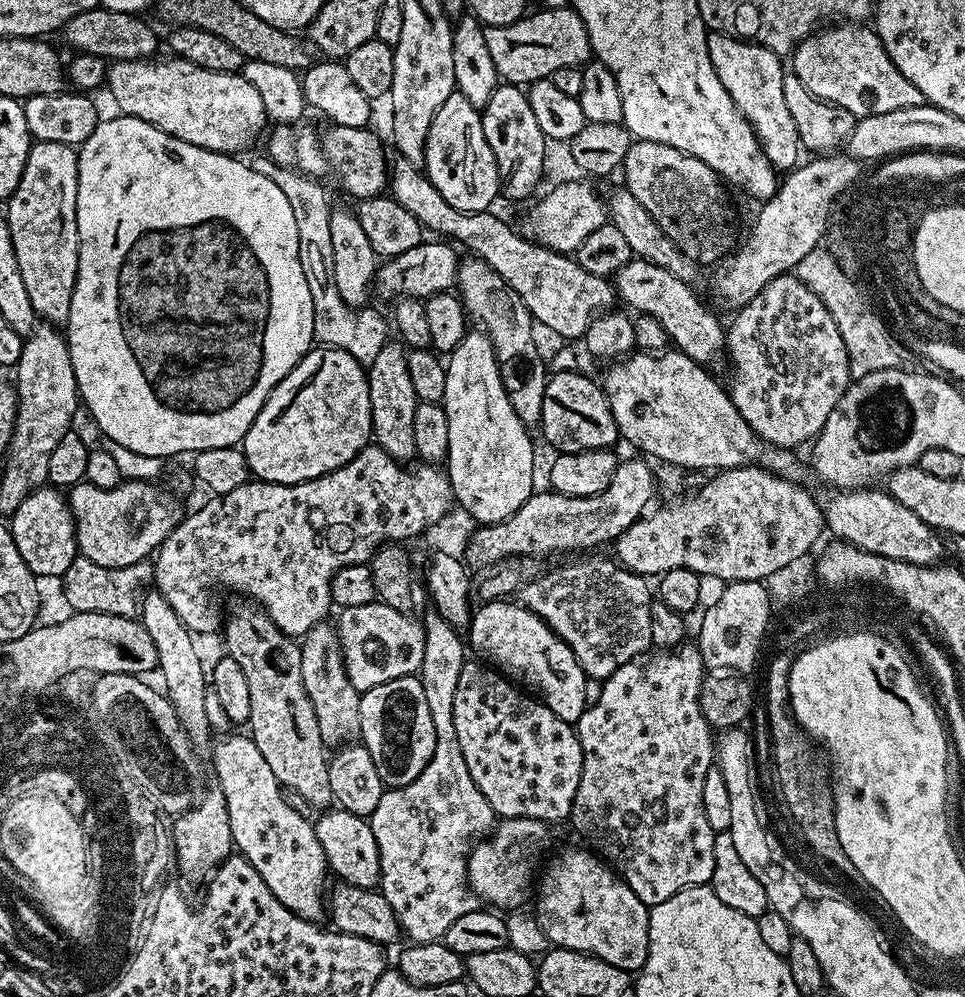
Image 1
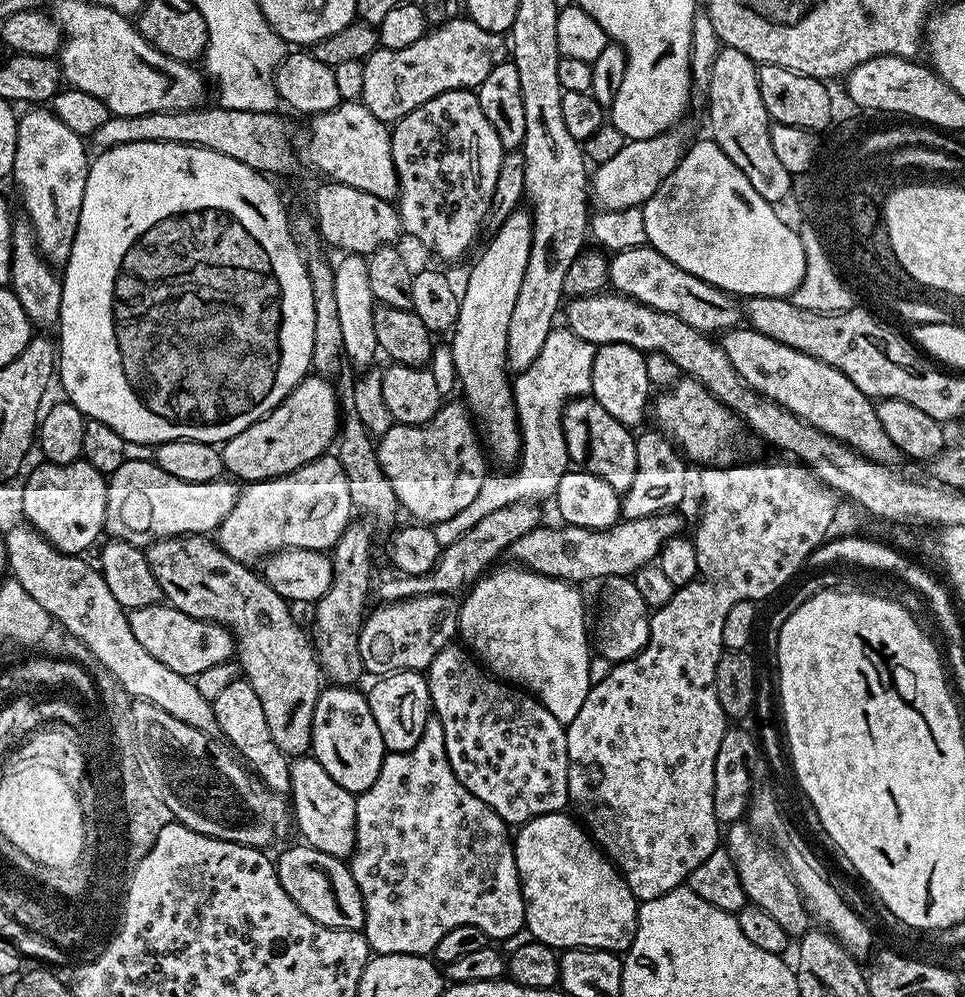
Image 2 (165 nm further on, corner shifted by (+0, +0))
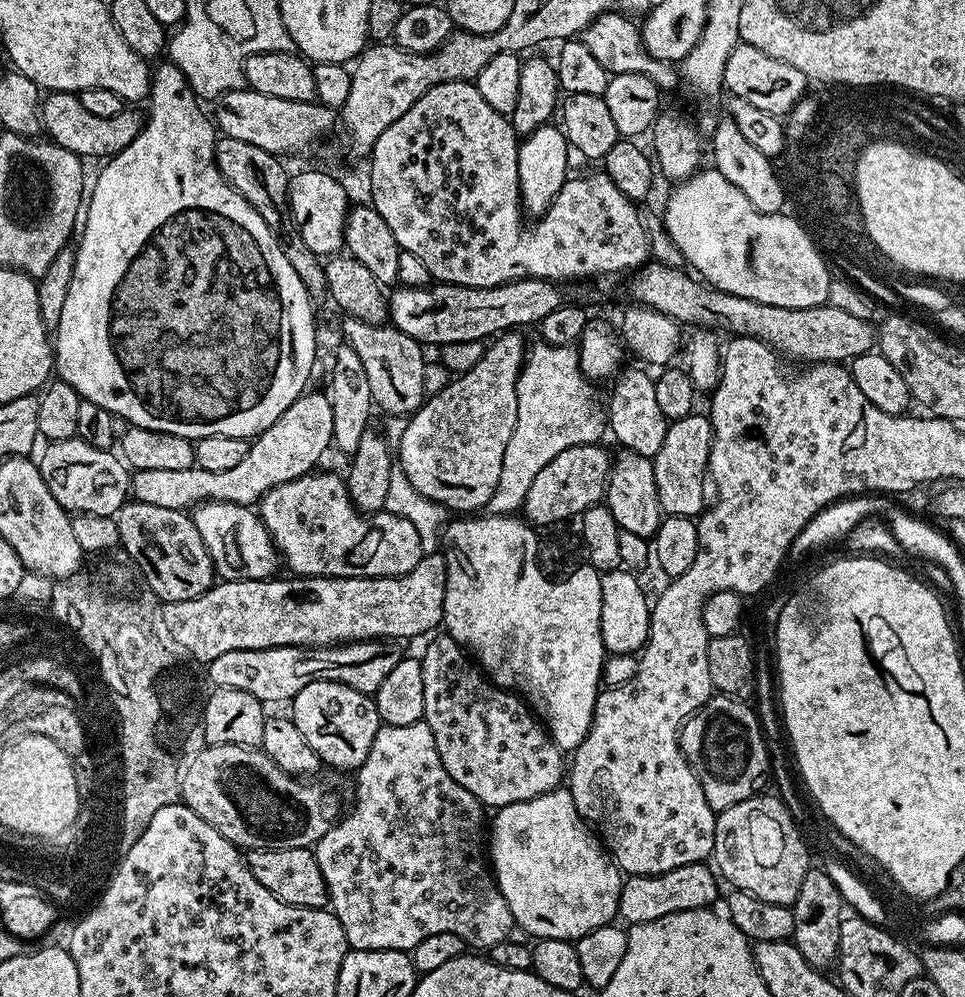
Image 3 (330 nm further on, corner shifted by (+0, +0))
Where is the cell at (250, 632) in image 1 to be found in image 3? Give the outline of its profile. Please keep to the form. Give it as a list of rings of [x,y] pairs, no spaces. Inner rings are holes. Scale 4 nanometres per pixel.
[[[132,498],[122,505],[114,519],[120,535],[119,547],[124,548],[125,554],[129,556],[125,557],[144,575],[144,581],[150,586],[157,601],[198,598],[206,589],[212,587],[217,579],[216,568],[212,565],[210,554],[187,511],[166,510],[166,506],[150,506],[150,502]]]

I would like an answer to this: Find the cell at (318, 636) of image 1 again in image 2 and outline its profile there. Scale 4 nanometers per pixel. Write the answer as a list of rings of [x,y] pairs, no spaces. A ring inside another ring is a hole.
[[[353,519],[352,523],[346,526],[342,538],[338,538],[336,545],[330,549],[332,565],[334,566],[334,578],[330,582],[330,590],[321,600],[316,601],[314,611],[316,611],[316,636],[314,632],[314,651],[316,659],[320,661],[320,667],[323,675],[328,676],[329,681],[335,682],[340,686],[352,686],[357,682],[356,679],[362,676],[362,665],[360,662],[360,651],[358,650],[358,629],[364,623],[366,607],[364,603],[368,600],[368,591],[373,591],[374,580],[372,584],[372,535],[374,529],[371,523],[363,519]]]

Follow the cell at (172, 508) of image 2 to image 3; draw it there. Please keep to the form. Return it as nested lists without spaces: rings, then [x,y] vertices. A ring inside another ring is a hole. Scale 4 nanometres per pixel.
[[[305,391],[266,431],[249,443],[246,458],[230,470],[202,470],[195,466],[186,470],[142,470],[130,476],[130,492],[150,506],[166,506],[166,510],[183,512],[208,500],[255,505],[274,486],[306,476],[317,467],[327,448],[333,447],[334,413],[323,391]]]

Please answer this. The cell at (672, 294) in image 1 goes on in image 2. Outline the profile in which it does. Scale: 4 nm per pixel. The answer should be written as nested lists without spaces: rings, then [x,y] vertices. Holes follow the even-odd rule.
[[[737,326],[723,333],[718,343],[724,349],[726,358],[730,358],[734,370],[738,370],[740,377],[758,394],[778,402],[778,406],[790,410],[790,414],[802,418],[810,426],[825,432],[827,436],[841,440],[849,448],[855,448],[866,459],[887,466],[896,464],[895,460],[898,460],[896,447],[894,442],[890,442],[890,434],[882,430],[882,422],[878,422],[875,403],[866,394],[862,394],[862,390],[858,390],[858,386],[854,386],[854,382],[850,382],[850,378],[846,378],[842,370],[834,370],[834,366],[826,366],[826,362],[810,354],[802,354],[802,350],[794,350],[794,346],[774,342],[774,338],[766,338],[766,334],[747,326]]]

